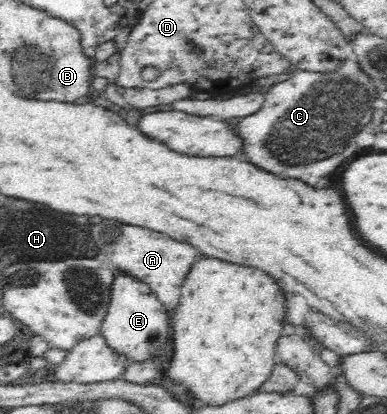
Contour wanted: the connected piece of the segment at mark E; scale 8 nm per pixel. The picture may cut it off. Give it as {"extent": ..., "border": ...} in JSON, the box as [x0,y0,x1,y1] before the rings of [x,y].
{"extent":[101,269,171,362],"border":[[[115,269],[109,307],[101,331],[109,346],[118,353],[127,355],[130,362],[143,361],[149,357],[157,357],[161,347],[169,349],[171,335],[167,333],[171,333],[170,313],[159,303],[151,286],[126,270]]]}

